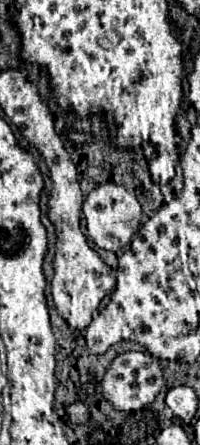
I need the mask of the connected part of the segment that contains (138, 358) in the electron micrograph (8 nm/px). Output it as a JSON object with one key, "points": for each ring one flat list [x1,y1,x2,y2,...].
{"points":[[122,352,122,354,118,354,112,360,112,364,108,366,108,370,100,382,104,400,108,400,114,406,114,410,126,410,126,412,140,410,140,408,152,404,162,386,164,386,164,378,162,378,160,364,148,352]]}

